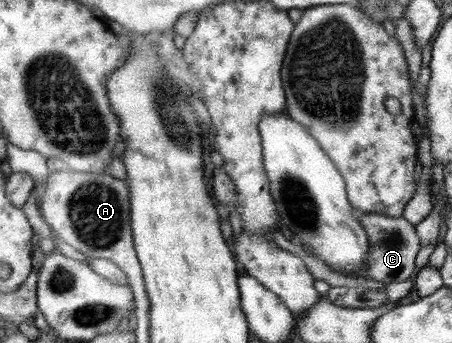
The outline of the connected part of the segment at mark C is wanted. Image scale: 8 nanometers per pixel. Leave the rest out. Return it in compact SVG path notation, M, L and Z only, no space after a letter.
M358 213L358 216L360 224L366 230L370 243L368 263L366 263L366 269L360 273L360 276L368 276L382 281L384 285L412 279L418 270L418 267L415 265L415 259L418 251L421 249L418 237L415 235L415 225L403 218L364 213Z

